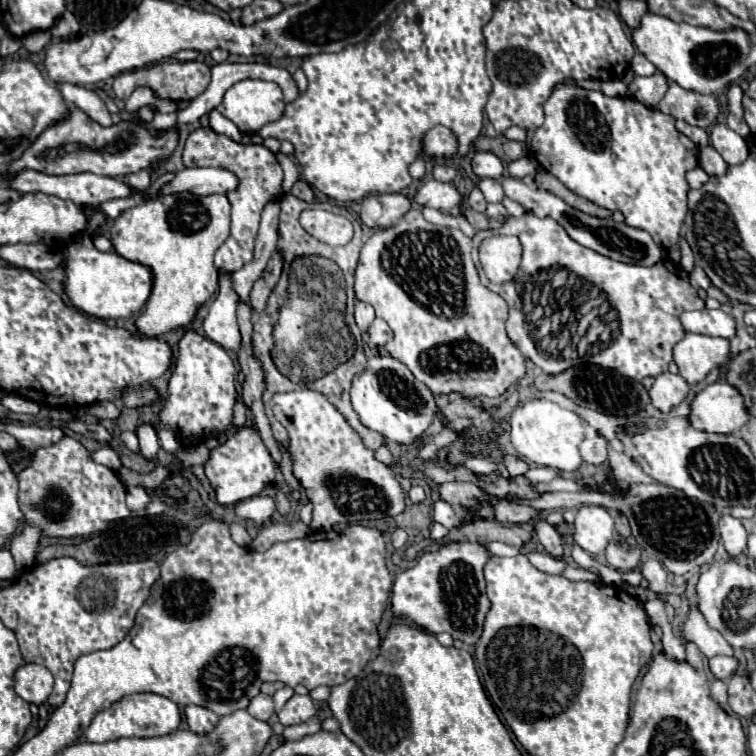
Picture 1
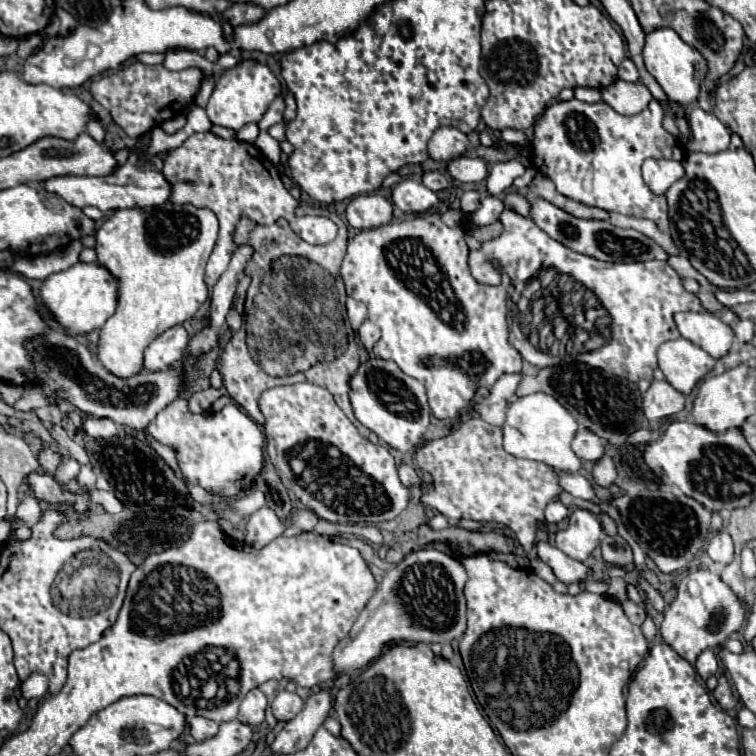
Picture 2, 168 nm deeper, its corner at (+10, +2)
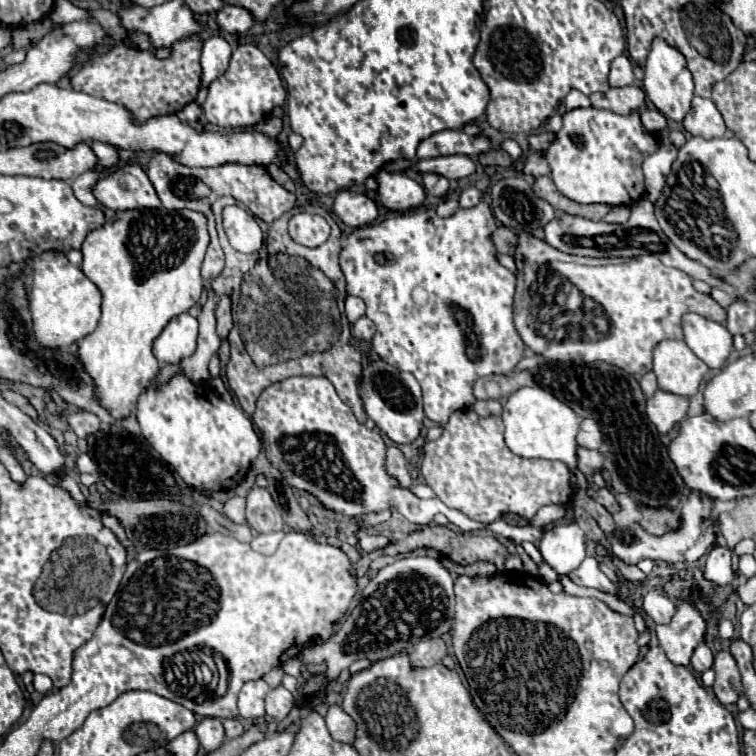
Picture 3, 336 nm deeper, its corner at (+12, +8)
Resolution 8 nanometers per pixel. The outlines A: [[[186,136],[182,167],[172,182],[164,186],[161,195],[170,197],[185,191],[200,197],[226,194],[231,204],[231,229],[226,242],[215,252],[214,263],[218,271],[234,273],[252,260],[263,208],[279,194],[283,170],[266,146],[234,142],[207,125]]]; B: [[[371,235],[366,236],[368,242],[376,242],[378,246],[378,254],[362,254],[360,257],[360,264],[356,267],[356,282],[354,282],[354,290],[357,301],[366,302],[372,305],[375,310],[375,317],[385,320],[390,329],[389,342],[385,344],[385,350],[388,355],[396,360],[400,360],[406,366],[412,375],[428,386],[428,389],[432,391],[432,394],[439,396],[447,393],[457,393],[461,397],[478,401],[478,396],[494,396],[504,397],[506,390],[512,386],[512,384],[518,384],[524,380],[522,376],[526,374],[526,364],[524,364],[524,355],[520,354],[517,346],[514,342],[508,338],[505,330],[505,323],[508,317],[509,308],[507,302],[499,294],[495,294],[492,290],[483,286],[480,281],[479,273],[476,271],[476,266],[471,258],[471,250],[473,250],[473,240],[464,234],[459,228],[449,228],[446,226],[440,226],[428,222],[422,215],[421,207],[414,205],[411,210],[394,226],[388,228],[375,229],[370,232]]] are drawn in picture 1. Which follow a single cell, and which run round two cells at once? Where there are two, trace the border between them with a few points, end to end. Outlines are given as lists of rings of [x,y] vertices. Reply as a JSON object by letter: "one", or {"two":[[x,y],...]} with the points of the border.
{"A":{"two":[[182,166],[219,166],[229,169],[239,179],[239,183],[235,189],[225,193]]},"B":"one"}

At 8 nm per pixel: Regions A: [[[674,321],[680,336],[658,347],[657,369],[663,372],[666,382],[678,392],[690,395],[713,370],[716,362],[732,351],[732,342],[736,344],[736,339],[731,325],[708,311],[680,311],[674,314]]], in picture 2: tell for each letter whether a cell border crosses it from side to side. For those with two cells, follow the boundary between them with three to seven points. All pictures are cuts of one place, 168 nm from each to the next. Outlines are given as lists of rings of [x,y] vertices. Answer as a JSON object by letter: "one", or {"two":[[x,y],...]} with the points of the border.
{"A":{"two":[[679,336],[685,337],[701,347],[716,361]]}}

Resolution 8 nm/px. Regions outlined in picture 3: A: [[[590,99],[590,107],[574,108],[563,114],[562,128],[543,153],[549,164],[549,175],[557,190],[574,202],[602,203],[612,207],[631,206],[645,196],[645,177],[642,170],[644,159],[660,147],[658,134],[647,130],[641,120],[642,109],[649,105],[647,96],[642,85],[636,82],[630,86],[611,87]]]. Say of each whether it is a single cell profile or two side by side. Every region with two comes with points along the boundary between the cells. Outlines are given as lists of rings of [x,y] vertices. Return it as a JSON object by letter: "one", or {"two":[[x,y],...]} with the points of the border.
{"A":{"two":[[591,105],[624,114],[635,108],[641,110]]}}

